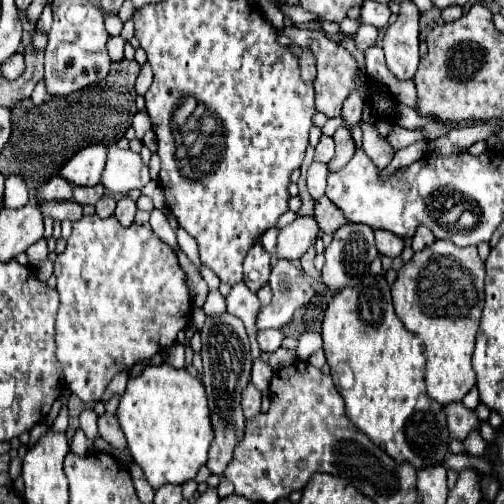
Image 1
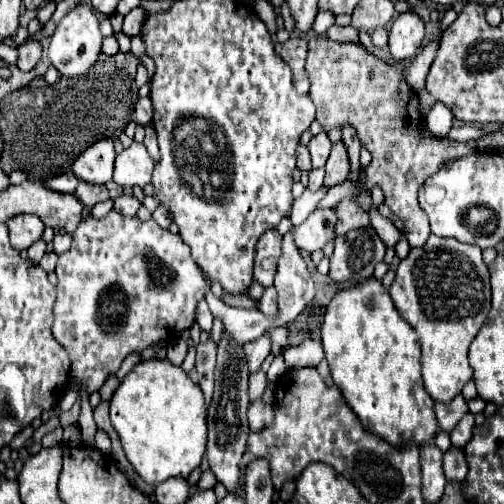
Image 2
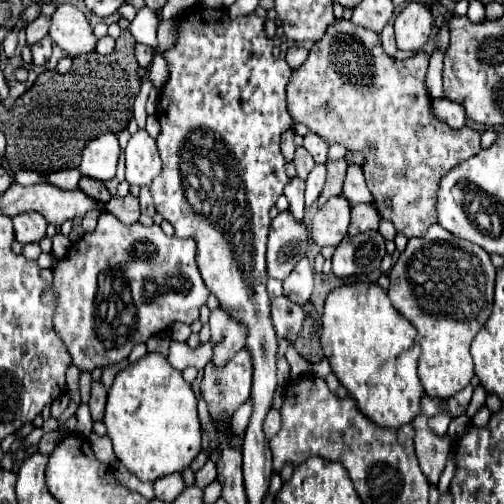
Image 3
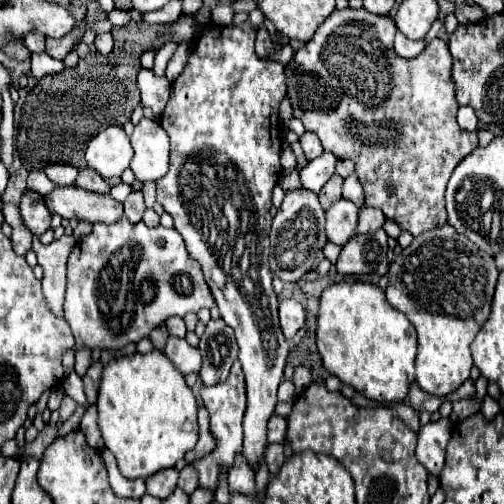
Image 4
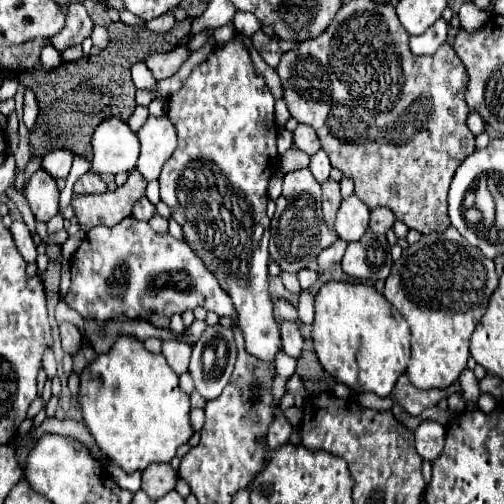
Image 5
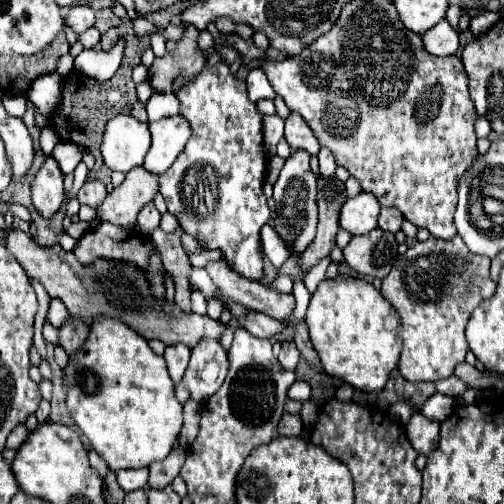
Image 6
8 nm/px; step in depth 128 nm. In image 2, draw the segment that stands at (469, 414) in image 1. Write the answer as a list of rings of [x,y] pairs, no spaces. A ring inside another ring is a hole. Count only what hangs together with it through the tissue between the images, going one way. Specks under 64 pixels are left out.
[[[456,396],[452,402],[448,404],[442,404],[442,402],[436,402],[434,406],[436,410],[436,418],[438,418],[438,424],[444,432],[452,432],[452,428],[460,422],[460,418],[468,412],[468,404],[462,396]]]

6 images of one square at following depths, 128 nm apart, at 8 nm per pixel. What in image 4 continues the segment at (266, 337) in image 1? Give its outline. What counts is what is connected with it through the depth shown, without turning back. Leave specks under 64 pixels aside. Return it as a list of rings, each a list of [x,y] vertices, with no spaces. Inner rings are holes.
[[[236,360],[236,364],[232,364],[230,376],[224,384],[214,384],[214,386],[202,386],[200,390],[200,398],[210,414],[210,432],[216,438],[216,450],[196,462],[192,462],[200,474],[200,488],[208,488],[208,490],[216,490],[218,484],[218,474],[220,474],[220,466],[228,466],[232,468],[234,456],[236,452],[242,452],[242,418],[244,418],[244,410],[246,410],[246,386],[244,386],[244,372],[242,372],[242,364]]]

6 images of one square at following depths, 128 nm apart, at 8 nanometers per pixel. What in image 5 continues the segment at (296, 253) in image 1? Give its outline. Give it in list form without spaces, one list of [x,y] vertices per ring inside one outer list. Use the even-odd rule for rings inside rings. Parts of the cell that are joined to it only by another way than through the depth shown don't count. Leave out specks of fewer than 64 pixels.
[[[348,196],[340,204],[340,210],[334,222],[334,230],[340,240],[356,242],[368,230],[368,220],[370,220],[370,208],[364,206],[360,198]]]

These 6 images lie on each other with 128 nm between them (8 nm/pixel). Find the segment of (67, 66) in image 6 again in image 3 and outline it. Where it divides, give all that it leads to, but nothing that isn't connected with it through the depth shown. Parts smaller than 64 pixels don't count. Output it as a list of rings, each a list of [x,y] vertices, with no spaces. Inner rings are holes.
[[[38,16],[34,22],[30,22],[26,28],[28,44],[40,42],[48,34],[48,26],[50,26],[50,16]]]

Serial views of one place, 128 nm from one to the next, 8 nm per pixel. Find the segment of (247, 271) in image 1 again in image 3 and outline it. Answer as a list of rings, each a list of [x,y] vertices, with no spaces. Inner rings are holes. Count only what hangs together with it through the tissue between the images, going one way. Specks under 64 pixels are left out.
[[[288,210],[280,212],[268,230],[268,250],[266,250],[266,272],[270,278],[284,280],[296,260],[306,254],[310,246],[308,230],[298,224]]]

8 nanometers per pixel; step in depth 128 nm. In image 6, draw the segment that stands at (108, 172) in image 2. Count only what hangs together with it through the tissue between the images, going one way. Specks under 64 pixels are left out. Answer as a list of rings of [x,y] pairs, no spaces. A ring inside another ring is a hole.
[[[120,114],[112,118],[102,136],[102,160],[110,170],[128,172],[142,166],[144,156],[150,148],[148,124],[138,122],[130,114]]]

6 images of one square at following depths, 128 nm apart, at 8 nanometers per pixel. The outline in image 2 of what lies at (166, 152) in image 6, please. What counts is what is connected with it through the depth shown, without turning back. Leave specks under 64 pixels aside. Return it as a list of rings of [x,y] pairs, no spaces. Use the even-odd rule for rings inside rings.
[[[134,142],[130,148],[124,148],[114,162],[114,176],[112,180],[126,188],[126,186],[140,186],[144,188],[152,180],[154,162],[146,152],[144,144]]]

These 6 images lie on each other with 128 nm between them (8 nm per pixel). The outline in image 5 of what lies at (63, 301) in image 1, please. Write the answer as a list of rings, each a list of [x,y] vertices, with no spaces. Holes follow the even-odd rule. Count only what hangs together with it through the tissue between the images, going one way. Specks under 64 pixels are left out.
[[[124,218],[120,224],[112,228],[106,226],[92,228],[82,240],[80,248],[74,252],[70,260],[70,272],[72,272],[72,282],[64,300],[82,318],[96,320],[100,332],[104,332],[108,320],[116,320],[120,316],[126,320],[140,320],[140,318],[150,320],[152,314],[170,318],[172,314],[184,314],[186,310],[194,310],[198,306],[216,312],[218,316],[230,316],[230,318],[236,316],[230,296],[220,288],[216,276],[208,272],[206,264],[190,250],[186,242],[176,240],[170,234],[158,234],[148,226],[148,222],[138,222],[134,218]]]

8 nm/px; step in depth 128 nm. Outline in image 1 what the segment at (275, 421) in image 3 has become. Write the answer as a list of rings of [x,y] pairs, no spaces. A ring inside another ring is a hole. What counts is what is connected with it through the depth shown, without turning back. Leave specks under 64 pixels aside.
[[[248,384],[248,388],[244,388],[244,396],[242,396],[242,408],[244,408],[244,416],[252,418],[256,414],[260,414],[260,390],[254,384]]]

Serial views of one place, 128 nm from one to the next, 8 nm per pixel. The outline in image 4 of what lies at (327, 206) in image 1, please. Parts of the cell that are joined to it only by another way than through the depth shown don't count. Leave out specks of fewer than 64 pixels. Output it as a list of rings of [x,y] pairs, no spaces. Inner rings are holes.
[[[360,208],[360,216],[358,216],[358,226],[356,226],[356,234],[368,234],[368,232],[376,232],[384,226],[384,216],[378,208]]]

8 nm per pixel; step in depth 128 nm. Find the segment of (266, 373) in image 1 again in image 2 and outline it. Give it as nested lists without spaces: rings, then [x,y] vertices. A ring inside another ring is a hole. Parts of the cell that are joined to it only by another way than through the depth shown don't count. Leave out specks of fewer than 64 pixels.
[[[256,370],[256,372],[252,372],[252,374],[250,374],[250,390],[248,390],[250,400],[260,398],[260,396],[262,396],[262,392],[266,390],[266,386],[268,386],[266,372],[264,372],[264,370]]]

